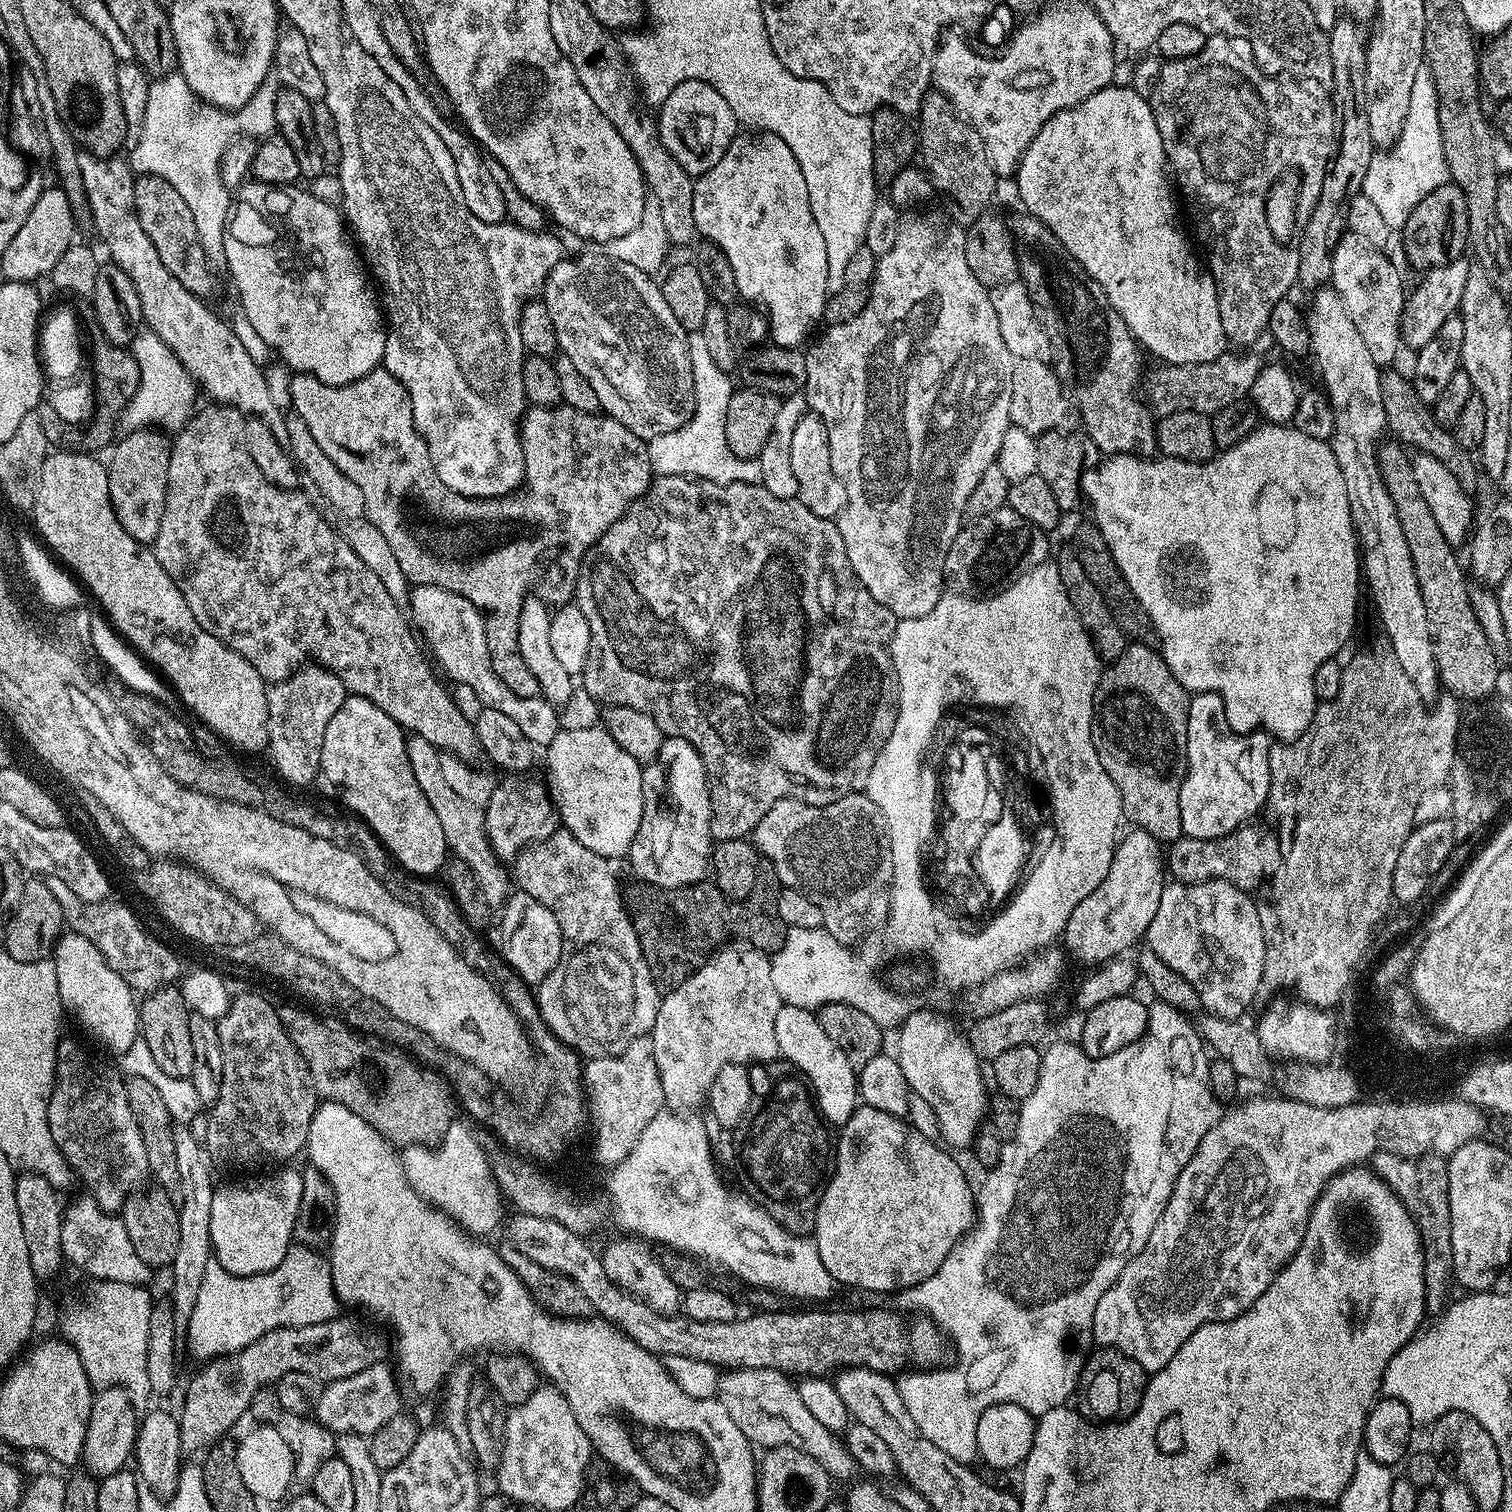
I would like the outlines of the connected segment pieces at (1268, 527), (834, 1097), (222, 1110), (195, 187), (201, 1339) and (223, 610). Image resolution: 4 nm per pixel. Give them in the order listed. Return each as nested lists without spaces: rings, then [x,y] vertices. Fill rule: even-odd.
[[[1264,422],[1233,448],[1223,449],[1211,460],[1175,460],[1172,456],[1152,459],[1121,454],[1108,456],[1098,464],[1084,473],[1083,495],[1087,503],[1088,500],[1092,503],[1096,528],[1102,538],[1106,538],[1106,546],[1110,546],[1110,554],[1126,580],[1126,586],[1130,586],[1134,598],[1138,598],[1142,610],[1146,610],[1150,618],[1155,639],[1160,639],[1158,651],[1166,666],[1170,666],[1170,674],[1174,674],[1189,693],[1218,694],[1226,706],[1226,718],[1233,732],[1247,734],[1263,730],[1280,742],[1297,740],[1310,726],[1316,713],[1318,701],[1314,694],[1314,674],[1322,662],[1341,655],[1339,652],[1356,628],[1356,603],[1360,600],[1360,592],[1362,596],[1362,557],[1352,526],[1352,511],[1342,482],[1342,470],[1338,470],[1331,443],[1309,438],[1302,434],[1302,430],[1288,424]]]
[[[781,1003],[778,1018],[774,1018],[774,1038],[778,1038],[780,1056],[804,1073],[820,1115],[829,1125],[844,1125],[858,1106],[858,1074],[850,1062],[846,1062],[846,1054],[842,1054],[830,1034],[826,1034],[819,1015],[811,1008]]]
[[[256,992],[233,995],[226,1014],[216,1021],[216,1029],[218,1042],[222,1042],[222,1086],[216,1103],[211,1105],[209,1112],[212,1113],[208,1116],[204,1136],[202,1132],[209,1156],[217,1165],[225,1164],[228,1168],[256,1168],[259,1164],[280,1166],[295,1161],[292,1159],[305,1151],[318,1097],[302,1054],[282,1026],[277,1005],[272,1005]]]
[[[179,74],[153,79],[148,85],[148,101],[144,118],[140,122],[140,139],[131,145],[130,167],[133,173],[157,176],[170,182],[170,186],[174,186],[174,190],[182,194],[182,202],[186,202],[186,206],[190,206],[190,214],[194,214],[194,226],[198,226],[198,238],[209,261],[223,261],[224,229],[230,215],[230,192],[224,187],[220,177],[220,159],[233,136],[263,138],[276,132],[274,102],[277,91],[277,81],[269,78],[262,82],[262,86],[252,95],[248,104],[235,110],[217,110],[196,96]]]
[[[302,1247],[302,1264],[286,1258],[288,1264],[278,1265],[272,1280],[260,1280],[260,1284],[256,1284],[252,1300],[244,1296],[244,1300],[228,1304],[232,1296],[228,1296],[228,1284],[224,1284],[224,1312],[220,1312],[220,1288],[216,1288],[212,1280],[202,1278],[198,1302],[194,1302],[194,1314],[190,1314],[186,1329],[193,1354],[208,1356],[204,1358],[223,1358],[242,1351],[262,1338],[262,1334],[275,1328],[297,1328],[336,1319],[342,1305],[332,1285],[332,1271],[328,1261],[321,1253],[319,1256],[318,1252],[311,1247]]]
[[[213,403],[208,407],[212,408],[204,408],[201,412],[199,409],[188,423],[175,433],[172,440],[166,506],[162,514],[162,526],[158,526],[158,538],[154,545],[158,562],[162,562],[162,570],[170,574],[182,598],[186,598],[186,606],[190,606],[190,614],[194,614],[197,622],[210,634],[214,634],[214,638],[218,638],[230,650],[242,654],[242,658],[246,658],[246,662],[250,662],[250,666],[254,666],[254,670],[258,670],[258,674],[266,682],[290,678],[292,673],[305,662],[315,662],[321,668],[328,668],[334,673],[351,695],[364,696],[370,702],[374,702],[374,706],[386,710],[386,714],[390,714],[390,718],[394,718],[394,722],[398,722],[405,733],[426,738],[426,742],[430,742],[441,752],[448,752],[452,756],[462,758],[467,764],[476,764],[484,756],[484,747],[478,742],[476,725],[467,721],[459,713],[453,693],[448,688],[444,689],[445,681],[437,674],[429,657],[427,655],[424,657],[420,653],[421,641],[405,609],[394,598],[390,598],[390,593],[386,591],[386,586],[382,586],[378,574],[374,574],[374,570],[370,570],[370,566],[366,566],[366,562],[358,558],[358,554],[344,541],[343,535],[337,529],[335,532],[320,517],[319,510],[300,493],[300,490],[279,488],[266,482],[266,478],[262,478],[262,470],[258,470],[257,463],[254,462],[254,458],[250,458],[248,448],[244,445],[245,413],[227,404]]]

